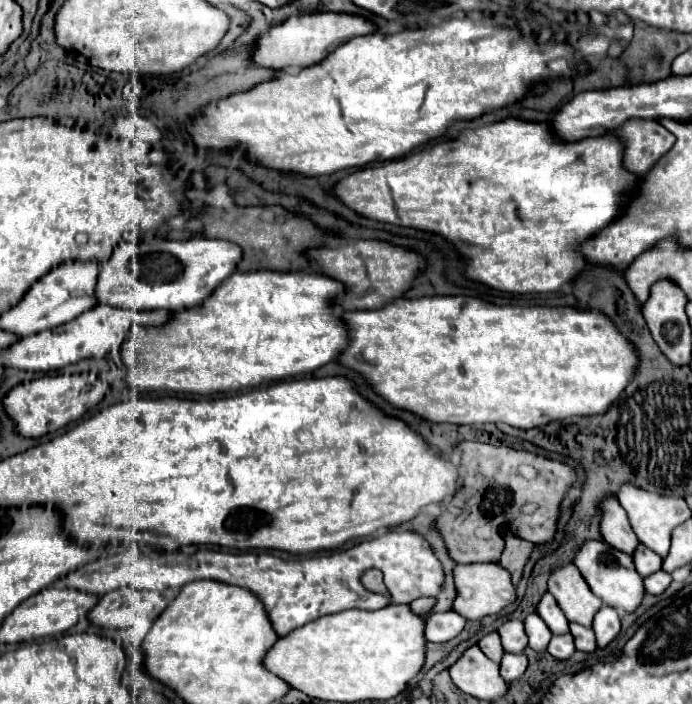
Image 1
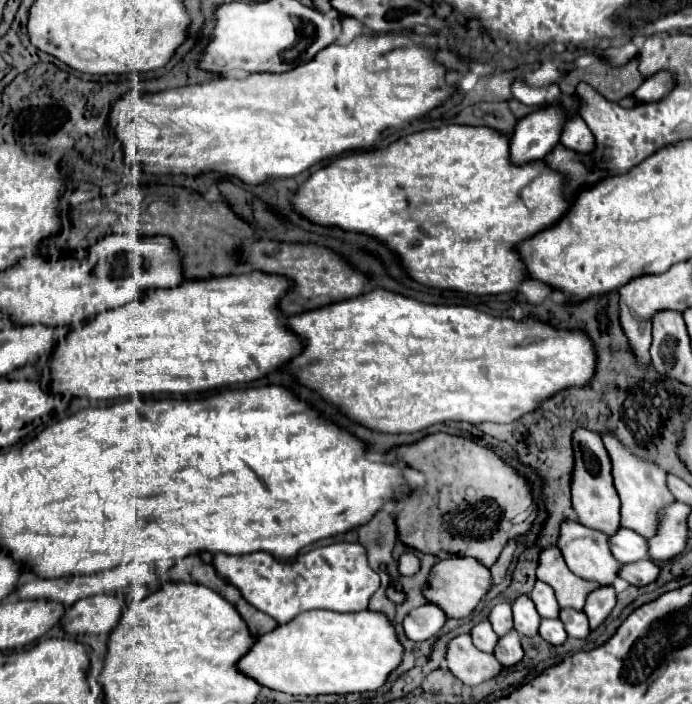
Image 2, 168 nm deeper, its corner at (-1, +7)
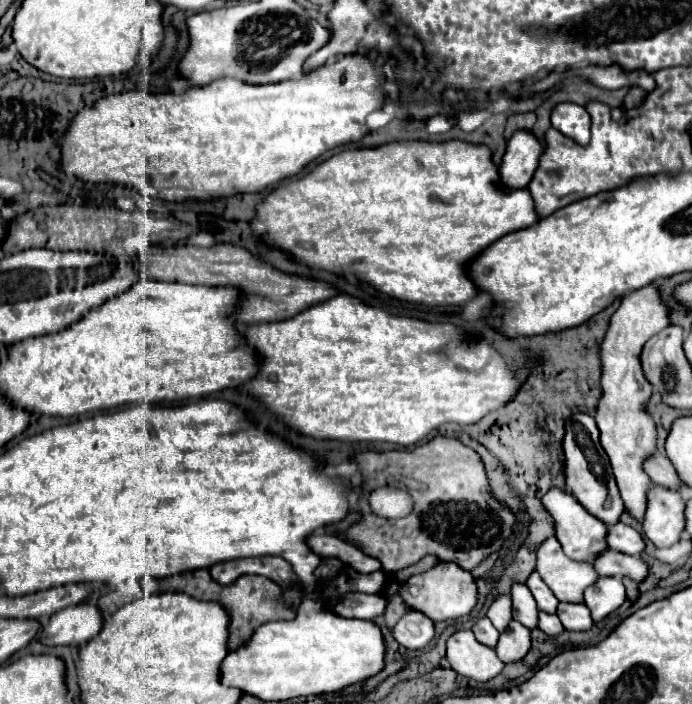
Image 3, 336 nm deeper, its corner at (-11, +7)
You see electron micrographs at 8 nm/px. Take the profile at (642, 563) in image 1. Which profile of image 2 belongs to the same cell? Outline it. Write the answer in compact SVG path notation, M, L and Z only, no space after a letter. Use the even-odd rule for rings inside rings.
M620 528L614 536L610 536L610 552L622 564L638 562L648 556L648 544L646 538L638 536L636 532Z

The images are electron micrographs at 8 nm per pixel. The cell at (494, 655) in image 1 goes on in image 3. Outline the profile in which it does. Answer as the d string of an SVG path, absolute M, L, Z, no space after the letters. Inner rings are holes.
M480 618L474 626L472 626L472 632L476 634L476 640L482 642L484 646L490 646L494 648L498 644L498 636L500 632L492 626L492 622L488 618Z

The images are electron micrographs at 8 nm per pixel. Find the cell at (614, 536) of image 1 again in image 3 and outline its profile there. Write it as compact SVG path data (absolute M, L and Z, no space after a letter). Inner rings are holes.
M574 414L566 420L566 436L564 436L564 456L566 456L566 484L572 496L588 510L592 516L602 520L606 526L612 526L624 514L624 504L620 492L616 488L612 468L608 462L608 454L600 444L600 432L592 416Z

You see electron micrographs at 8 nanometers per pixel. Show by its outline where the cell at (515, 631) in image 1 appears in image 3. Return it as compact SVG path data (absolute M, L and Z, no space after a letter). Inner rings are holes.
M496 596L496 600L488 608L488 618L492 620L492 624L498 632L504 632L504 628L512 622L512 600L510 600L510 596Z

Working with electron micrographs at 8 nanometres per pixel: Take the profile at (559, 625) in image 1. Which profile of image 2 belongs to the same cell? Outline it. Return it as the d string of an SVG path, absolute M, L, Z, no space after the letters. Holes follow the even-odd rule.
M536 580L534 588L530 592L530 598L532 598L532 602L534 602L534 606L542 618L558 618L560 606L558 606L556 596L548 584Z

